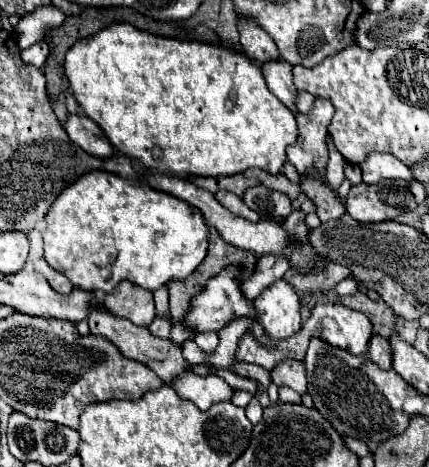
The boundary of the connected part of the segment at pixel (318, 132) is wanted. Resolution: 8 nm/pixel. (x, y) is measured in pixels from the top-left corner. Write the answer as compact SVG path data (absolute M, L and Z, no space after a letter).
M315 99L315 107L309 113L297 113L299 137L297 143L287 149L287 159L295 165L299 175L319 173L325 175L329 161L327 153L327 127L333 117L333 105L327 99Z

